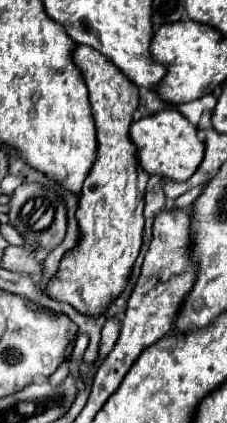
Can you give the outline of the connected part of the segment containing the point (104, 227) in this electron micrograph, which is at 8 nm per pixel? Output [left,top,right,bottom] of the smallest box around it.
[46,46,150,318]

